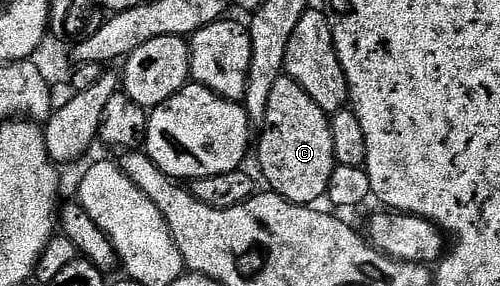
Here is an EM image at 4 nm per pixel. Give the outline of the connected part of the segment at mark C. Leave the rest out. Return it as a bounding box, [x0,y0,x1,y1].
[257,74,337,206]

